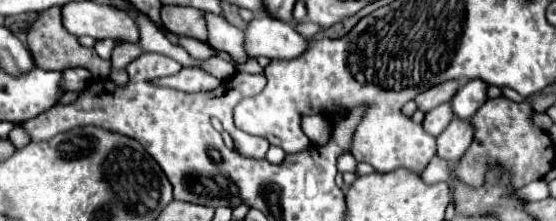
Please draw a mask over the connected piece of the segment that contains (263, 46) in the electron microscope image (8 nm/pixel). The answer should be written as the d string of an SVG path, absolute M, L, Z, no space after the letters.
M269 16L253 18L245 28L245 52L253 58L295 58L303 54L307 40L291 24L271 20Z

